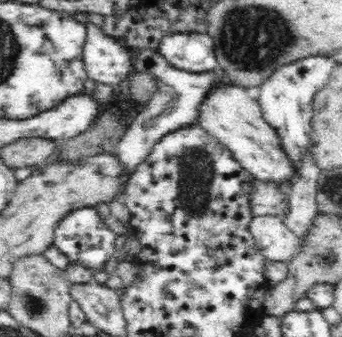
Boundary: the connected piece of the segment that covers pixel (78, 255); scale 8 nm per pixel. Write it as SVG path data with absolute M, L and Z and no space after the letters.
M94 206L79 207L70 210L55 227L51 245L61 251L70 264L82 265L87 270L99 271L112 265L117 235L104 224Z

